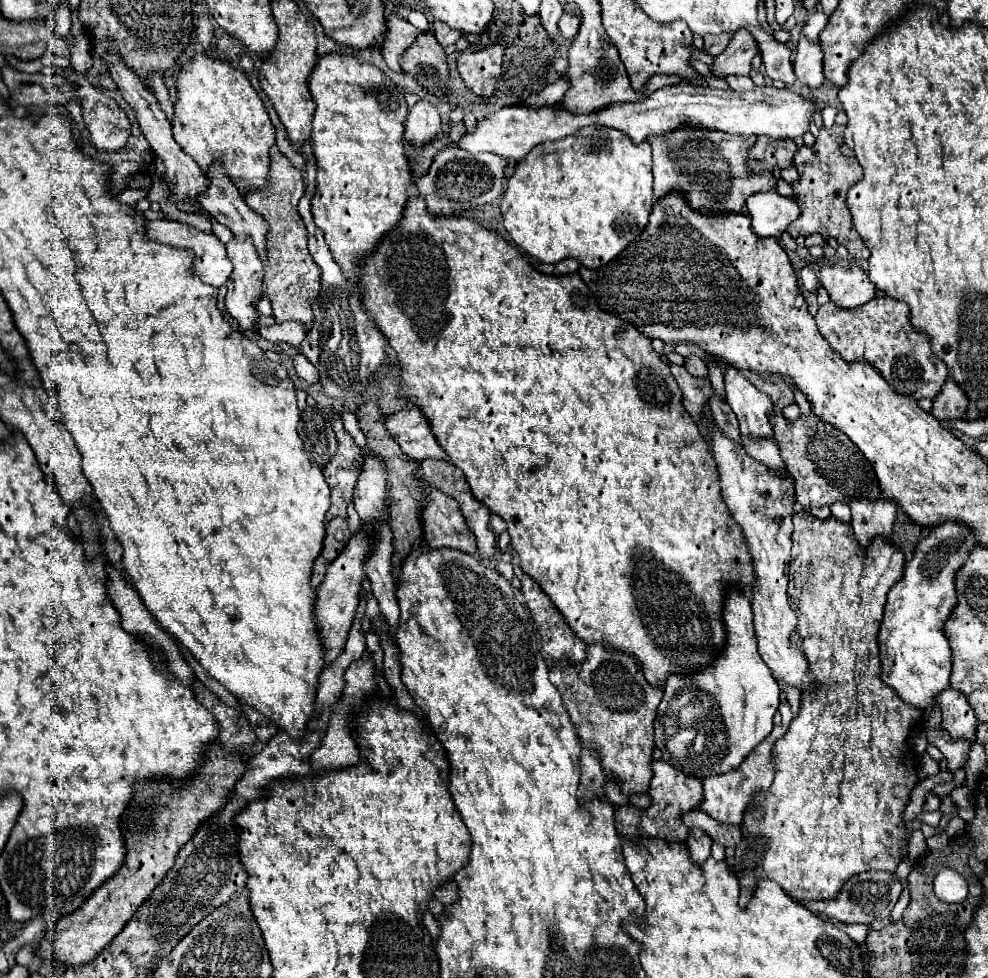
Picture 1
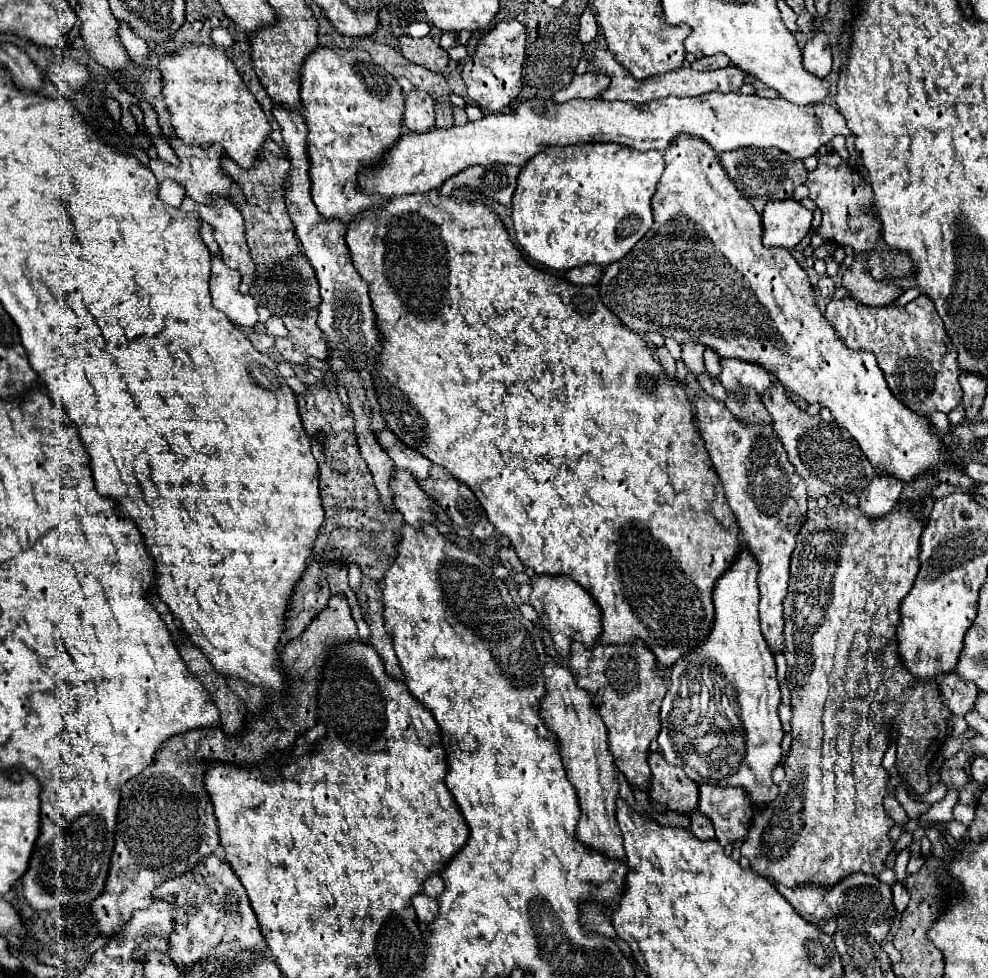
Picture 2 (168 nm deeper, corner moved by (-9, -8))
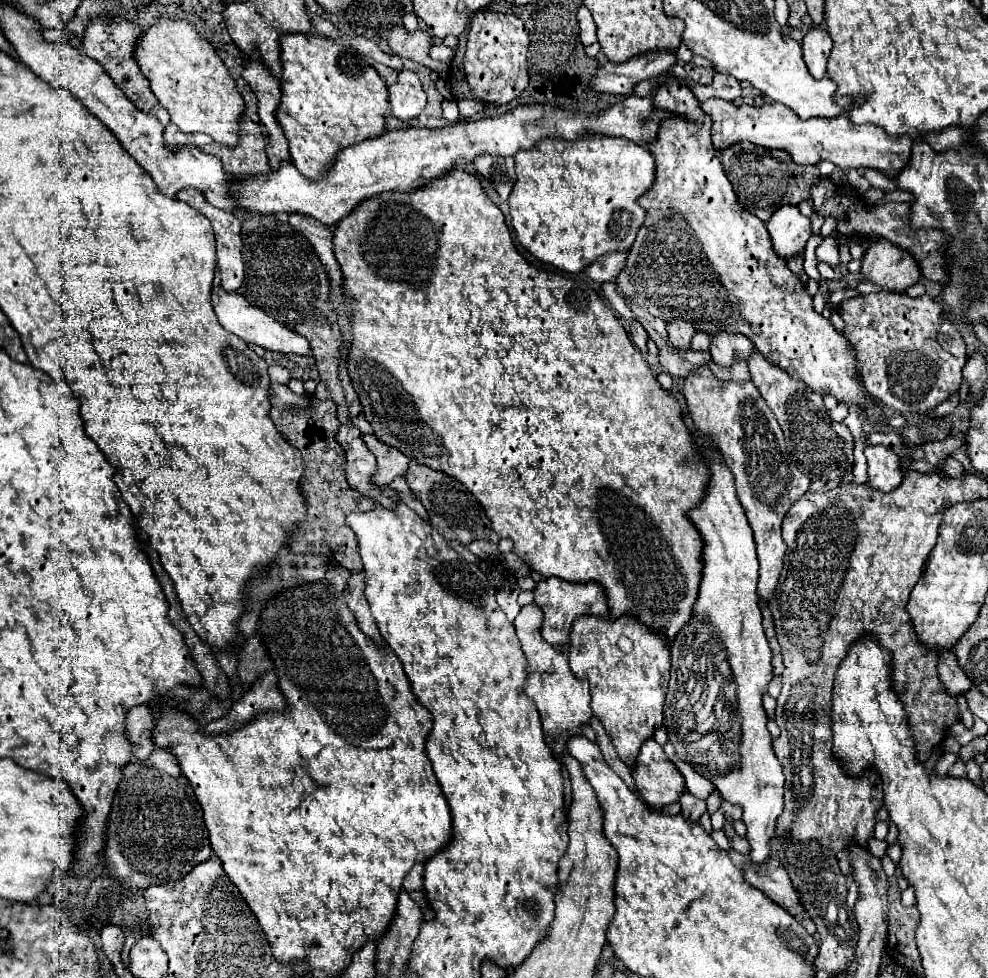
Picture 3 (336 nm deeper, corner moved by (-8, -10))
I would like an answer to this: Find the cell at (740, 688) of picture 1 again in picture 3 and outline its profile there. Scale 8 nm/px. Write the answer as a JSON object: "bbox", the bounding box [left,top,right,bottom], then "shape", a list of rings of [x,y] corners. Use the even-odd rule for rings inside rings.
{"bbox":[664,443,784,863],"shape":[[[698,443],[698,449],[710,471],[710,481],[706,485],[704,499],[688,511],[688,519],[700,531],[700,537],[704,537],[704,567],[692,619],[676,633],[670,643],[672,669],[664,705],[664,725],[668,729],[668,741],[676,747],[676,755],[688,761],[696,773],[706,777],[728,803],[742,805],[742,821],[746,823],[746,839],[750,843],[748,857],[754,863],[762,863],[770,855],[768,841],[774,837],[776,821],[784,809],[784,773],[774,755],[772,737],[766,729],[768,717],[762,707],[762,695],[766,693],[772,679],[772,651],[764,637],[762,615],[758,607],[758,557],[752,529],[744,509],[740,507],[740,501],[736,499],[732,471],[728,471],[728,465],[724,463],[714,443]]]}

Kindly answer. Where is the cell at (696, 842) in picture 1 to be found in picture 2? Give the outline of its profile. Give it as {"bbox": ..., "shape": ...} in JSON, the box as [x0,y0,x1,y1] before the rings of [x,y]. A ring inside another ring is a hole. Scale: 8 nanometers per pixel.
{"bbox":[689,811,715,841],"shape":[[[701,811],[689,813],[689,819],[691,819],[691,833],[695,833],[697,839],[701,839],[701,841],[715,839],[713,825],[711,825],[709,819],[705,819],[705,815],[701,815]]]}

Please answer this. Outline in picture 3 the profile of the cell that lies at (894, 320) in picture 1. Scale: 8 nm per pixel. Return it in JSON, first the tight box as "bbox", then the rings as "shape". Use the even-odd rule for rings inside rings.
{"bbox":[840,291,968,415],"shape":[[[882,291],[844,301],[840,317],[846,323],[844,337],[856,349],[858,373],[862,377],[866,391],[892,411],[898,411],[902,415],[926,413],[928,409],[934,409],[938,403],[946,401],[954,391],[960,389],[962,367],[968,359],[966,343],[938,301],[930,299],[928,295],[912,299],[904,293]]]}

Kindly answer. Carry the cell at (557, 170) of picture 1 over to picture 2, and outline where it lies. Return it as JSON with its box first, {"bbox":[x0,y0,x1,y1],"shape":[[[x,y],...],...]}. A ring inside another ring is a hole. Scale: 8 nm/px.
{"bbox":[513,143,663,271],"shape":[[[617,143],[549,147],[545,153],[537,153],[529,165],[523,165],[517,177],[517,189],[513,193],[513,225],[517,243],[533,261],[555,271],[569,271],[587,263],[607,267],[623,259],[653,225],[651,197],[661,173],[663,153],[657,153],[655,149],[641,153]]]}

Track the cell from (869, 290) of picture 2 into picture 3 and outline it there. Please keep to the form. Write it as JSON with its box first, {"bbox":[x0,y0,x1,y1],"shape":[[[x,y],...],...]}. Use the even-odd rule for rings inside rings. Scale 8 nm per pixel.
{"bbox":[862,239,920,293],"shape":[[[874,239],[862,259],[862,273],[868,281],[902,293],[920,281],[920,269],[916,259],[902,247],[896,247],[884,239]]]}

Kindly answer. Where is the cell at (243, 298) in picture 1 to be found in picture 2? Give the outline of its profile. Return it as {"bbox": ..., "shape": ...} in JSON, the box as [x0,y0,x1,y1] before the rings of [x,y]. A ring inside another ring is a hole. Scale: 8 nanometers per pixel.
{"bbox":[179,197,257,279],"shape":[[[185,197],[179,209],[197,209],[199,217],[213,225],[215,239],[223,253],[223,261],[231,269],[237,269],[243,279],[255,279],[257,271],[249,253],[249,245],[245,241],[245,223],[241,211],[233,203],[221,197],[213,197],[213,205],[201,205]]]}

